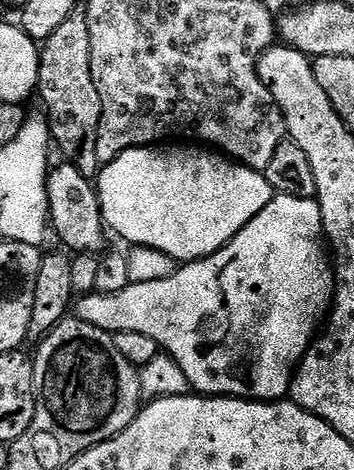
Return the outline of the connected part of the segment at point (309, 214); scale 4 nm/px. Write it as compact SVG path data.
M276 194L270 200L270 204L266 204L266 208L262 208L262 212L258 212L258 216L254 216L254 220L250 220L250 224L246 224L246 228L237 232L221 250L214 252L209 258L199 258L196 262L183 263L176 269L174 276L166 276L166 280L131 282L127 288L113 294L93 292L77 297L74 302L74 314L86 324L94 324L94 328L102 328L113 336L118 332L138 332L142 336L150 336L160 345L161 351L172 357L178 364L178 368L182 368L182 372L186 372L186 380L190 380L193 391L197 395L275 402L283 399L291 391L296 368L317 337L322 323L329 317L335 293L334 266L330 261L329 251L326 249L320 203L315 198L295 198L285 194Z

